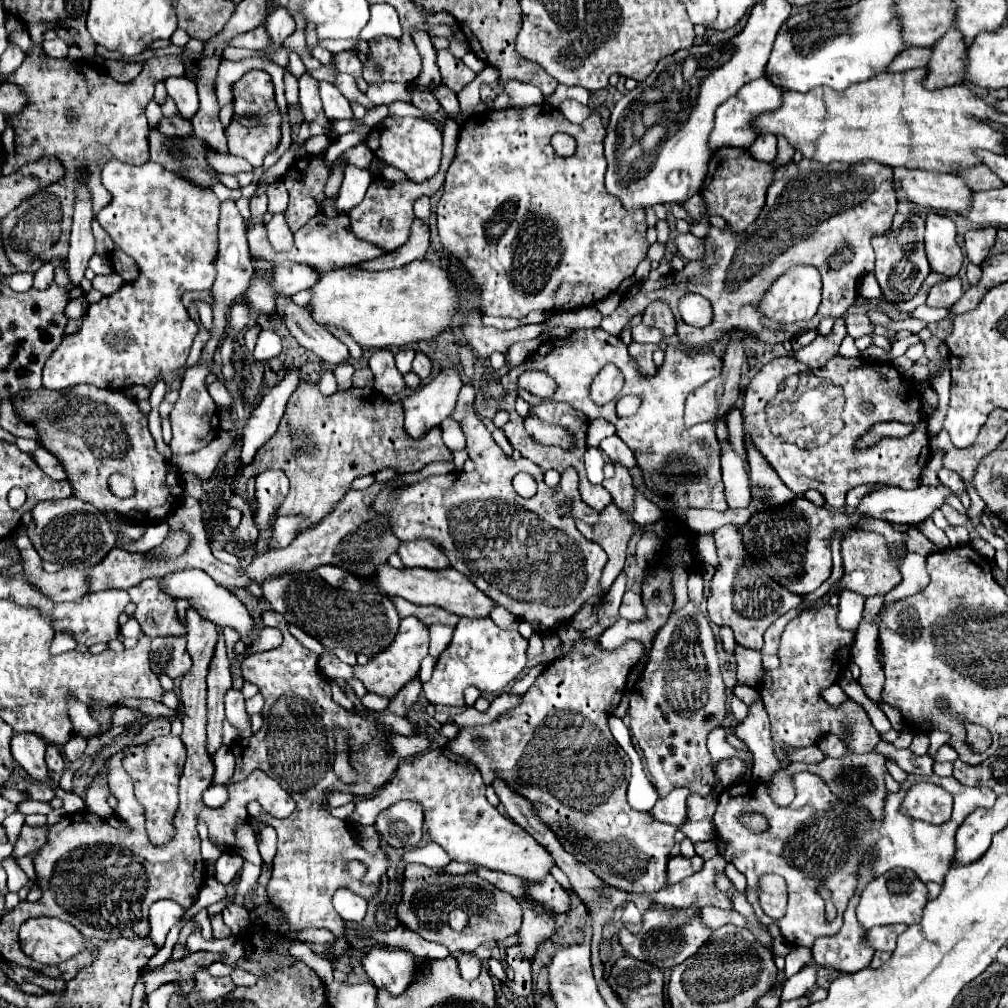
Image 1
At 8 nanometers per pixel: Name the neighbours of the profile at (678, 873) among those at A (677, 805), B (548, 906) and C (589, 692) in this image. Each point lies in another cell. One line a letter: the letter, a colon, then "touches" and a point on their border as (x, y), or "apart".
A: apart
B: apart
C: touches (667, 872)

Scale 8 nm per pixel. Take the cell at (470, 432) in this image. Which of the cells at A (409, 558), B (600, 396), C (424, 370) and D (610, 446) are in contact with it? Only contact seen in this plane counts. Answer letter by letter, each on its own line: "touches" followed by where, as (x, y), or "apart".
A: touches (432, 543)
B: apart
C: apart
D: apart

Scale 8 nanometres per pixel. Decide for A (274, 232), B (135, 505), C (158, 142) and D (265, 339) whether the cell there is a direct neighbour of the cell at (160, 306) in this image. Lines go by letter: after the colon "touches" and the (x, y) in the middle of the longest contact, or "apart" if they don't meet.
A: apart
B: touches (90, 385)
C: touches (180, 175)
D: apart

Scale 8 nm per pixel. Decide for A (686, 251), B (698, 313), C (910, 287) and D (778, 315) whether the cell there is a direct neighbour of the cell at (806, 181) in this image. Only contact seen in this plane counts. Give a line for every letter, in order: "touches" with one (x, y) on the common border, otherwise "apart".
A: touches (701, 257)
B: touches (689, 323)
C: touches (880, 236)
D: touches (773, 281)

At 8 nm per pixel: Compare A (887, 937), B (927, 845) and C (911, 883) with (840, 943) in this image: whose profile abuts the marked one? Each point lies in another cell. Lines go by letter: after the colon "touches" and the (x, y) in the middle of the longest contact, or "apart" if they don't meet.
A: touches (867, 943)
B: touches (848, 902)
C: touches (857, 905)

